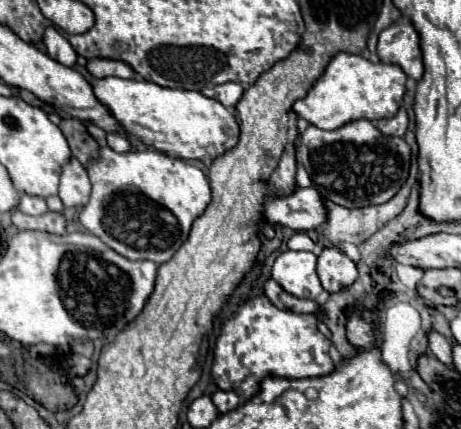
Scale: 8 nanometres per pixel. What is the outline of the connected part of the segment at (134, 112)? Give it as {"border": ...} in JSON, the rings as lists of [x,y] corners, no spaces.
{"border":[[[103,78],[93,80],[93,90],[109,106],[125,132],[141,144],[177,158],[209,162],[229,152],[239,142],[239,124],[229,108],[195,90],[171,90],[147,80]]]}

